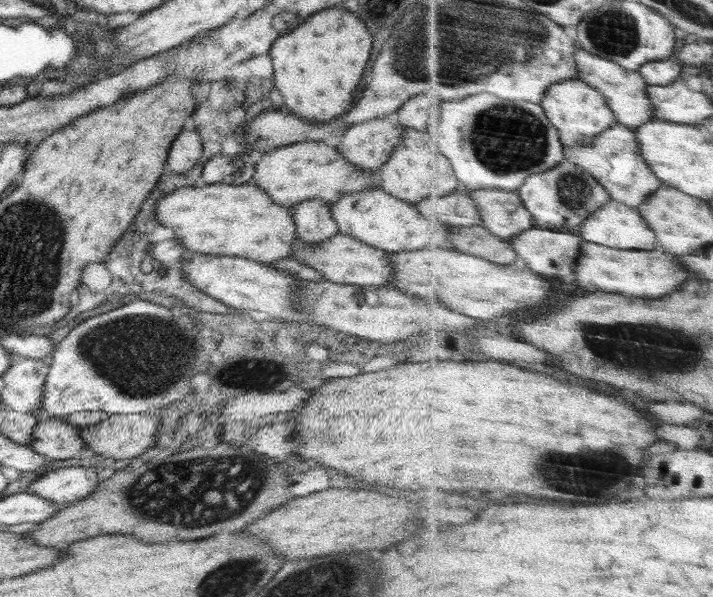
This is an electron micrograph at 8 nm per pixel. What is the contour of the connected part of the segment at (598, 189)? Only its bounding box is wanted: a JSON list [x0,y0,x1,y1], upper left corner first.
[518,160,614,232]

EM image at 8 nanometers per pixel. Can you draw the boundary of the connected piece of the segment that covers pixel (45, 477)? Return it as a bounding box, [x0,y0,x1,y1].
[25,467,98,510]

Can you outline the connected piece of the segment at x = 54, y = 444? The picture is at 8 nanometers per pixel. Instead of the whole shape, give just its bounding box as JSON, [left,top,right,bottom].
[25,417,87,459]

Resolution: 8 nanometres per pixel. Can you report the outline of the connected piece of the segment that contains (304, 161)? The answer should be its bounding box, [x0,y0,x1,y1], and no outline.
[250,140,358,208]

